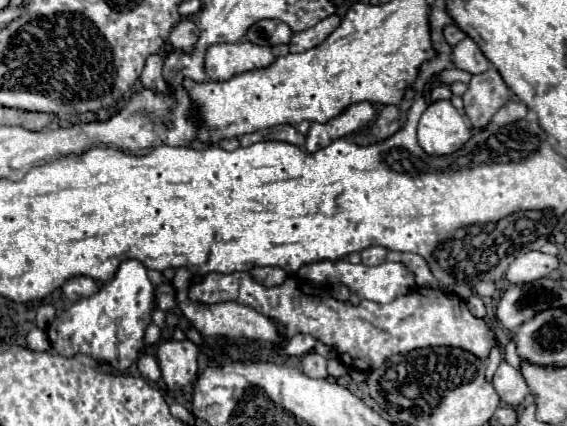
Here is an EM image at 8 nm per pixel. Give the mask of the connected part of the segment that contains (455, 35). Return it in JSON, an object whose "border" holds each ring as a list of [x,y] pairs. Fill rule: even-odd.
{"border":[[[451,24],[451,26],[445,26],[443,36],[445,36],[445,40],[447,40],[447,44],[449,44],[449,46],[455,46],[455,44],[457,44],[457,42],[461,42],[467,34],[465,34],[465,32],[461,32],[455,24]]]}

